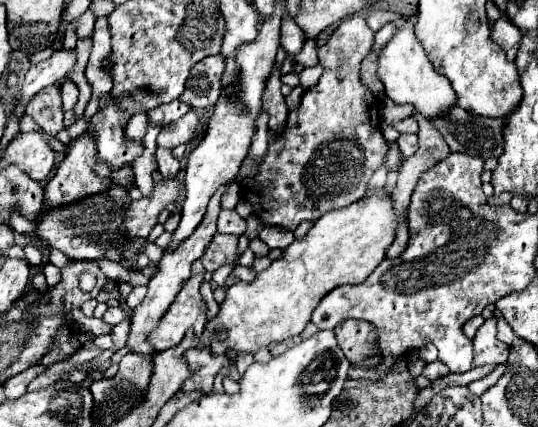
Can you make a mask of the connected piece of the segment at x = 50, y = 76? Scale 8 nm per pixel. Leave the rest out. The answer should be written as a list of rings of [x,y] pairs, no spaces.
[[[62,50],[62,52],[54,52],[52,58],[40,62],[38,66],[30,68],[24,82],[22,82],[20,92],[16,94],[18,118],[24,114],[24,108],[26,108],[28,100],[36,92],[40,92],[46,86],[52,86],[56,80],[64,78],[74,68],[74,62],[76,62],[76,50]]]

